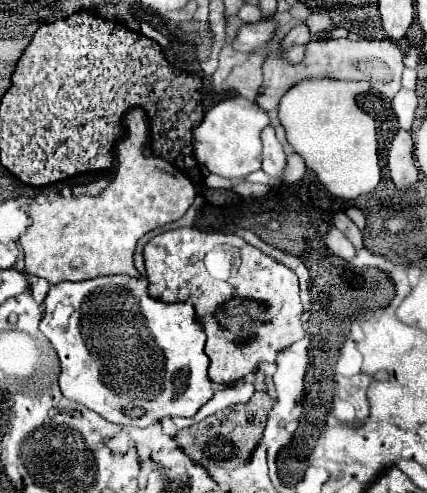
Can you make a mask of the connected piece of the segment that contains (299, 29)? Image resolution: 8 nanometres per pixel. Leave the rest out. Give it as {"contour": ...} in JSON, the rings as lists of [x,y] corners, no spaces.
{"contour":[[[299,23],[295,25],[285,37],[283,37],[283,47],[287,45],[293,45],[293,43],[309,43],[309,27],[305,23]]]}

